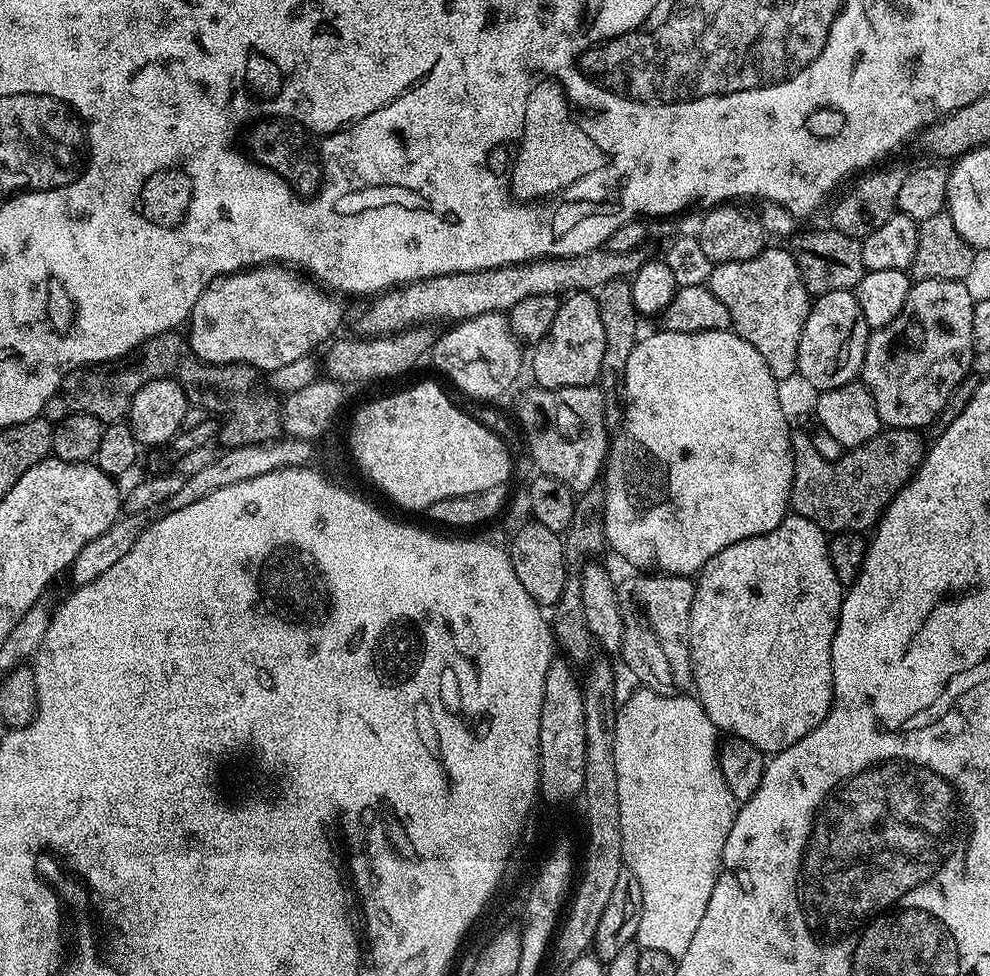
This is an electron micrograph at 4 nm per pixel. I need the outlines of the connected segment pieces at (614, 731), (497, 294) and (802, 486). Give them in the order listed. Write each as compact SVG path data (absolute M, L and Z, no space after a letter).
M643 686L637 687L637 692L625 702L619 705L618 711L614 716L614 723L611 725L612 749L614 750L614 770L618 774L618 810L620 811L620 850L623 863L627 871L634 874L634 878L640 887L640 903L638 905L638 914L648 920L648 940L660 940L660 932L672 932L668 936L668 944L676 948L676 936L680 936L680 956L686 954L686 947L690 946L688 936L694 938L694 930L698 930L698 922L702 922L702 914L706 914L706 906L710 906L710 894L714 890L714 882L720 876L720 869L724 862L724 847L726 838L730 838L730 826L734 826L734 818L738 801L734 794L730 794L730 786L726 786L726 778L722 778L720 769L720 753L718 751L718 729L710 722L704 707L700 705L699 700L692 694L677 694L667 696L661 692L655 692Z
M607 248L577 256L549 256L547 258L528 259L517 264L504 264L500 268L483 268L473 272L447 272L444 276L427 276L425 280L414 280L403 286L393 287L379 295L372 306L360 316L361 333L392 334L401 326L410 326L419 322L432 322L432 319L459 322L481 316L487 312L507 313L522 298L527 296L554 296L573 292L592 292L608 281L621 279L633 271L633 264L620 252L612 252Z
M888 428L865 444L847 449L837 460L827 460L818 454L809 434L793 431L791 511L802 518L810 518L810 522L828 534L867 533L867 528L871 529L879 521L890 501L924 463L926 443L920 436L923 435L914 428Z

